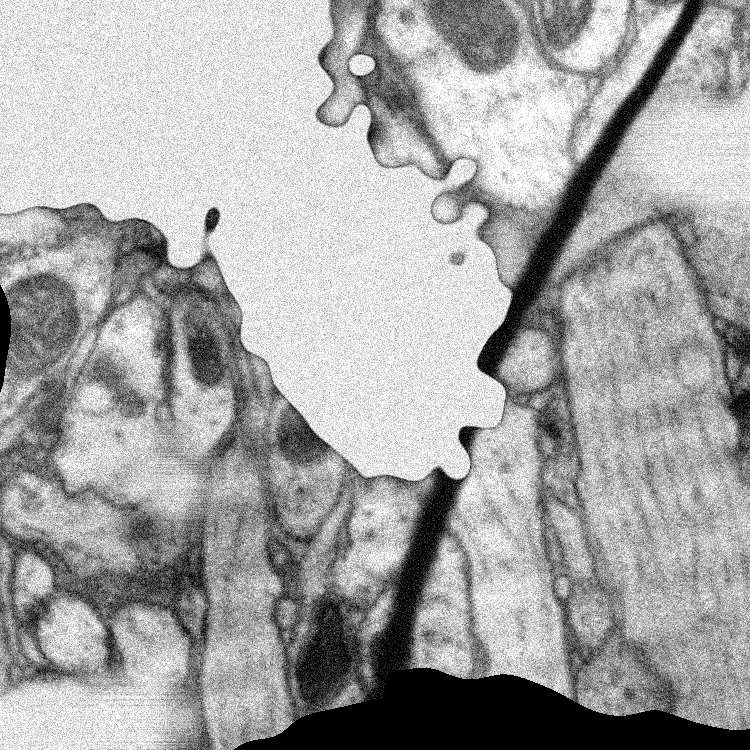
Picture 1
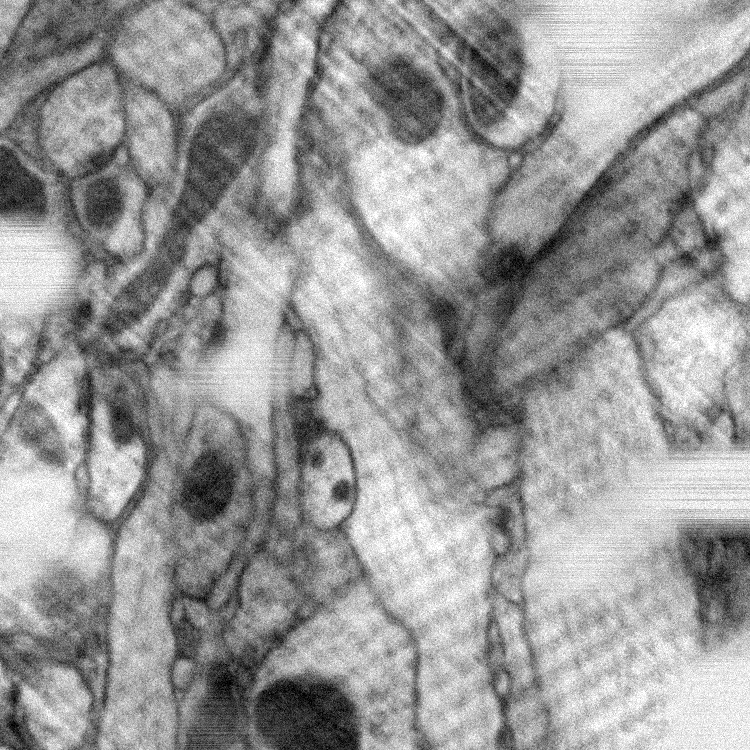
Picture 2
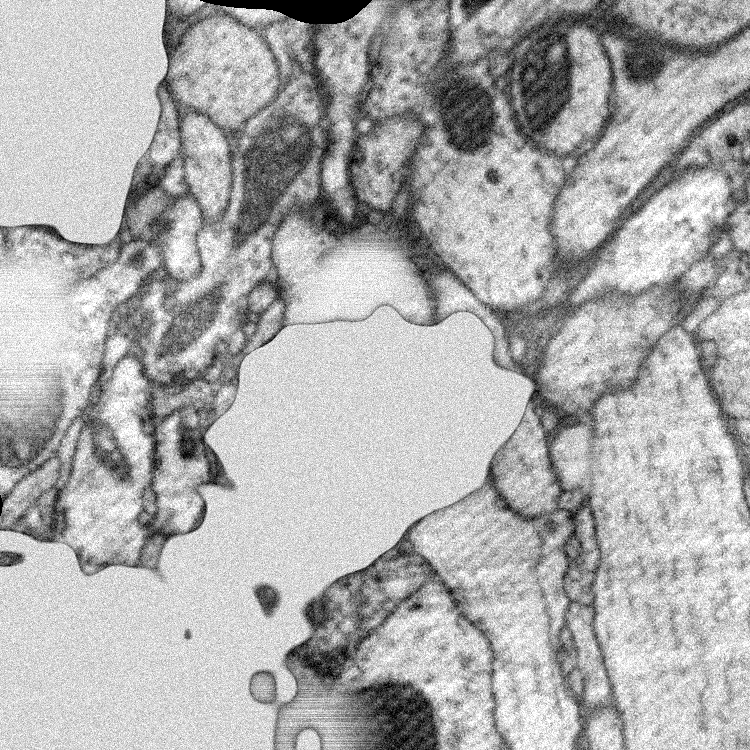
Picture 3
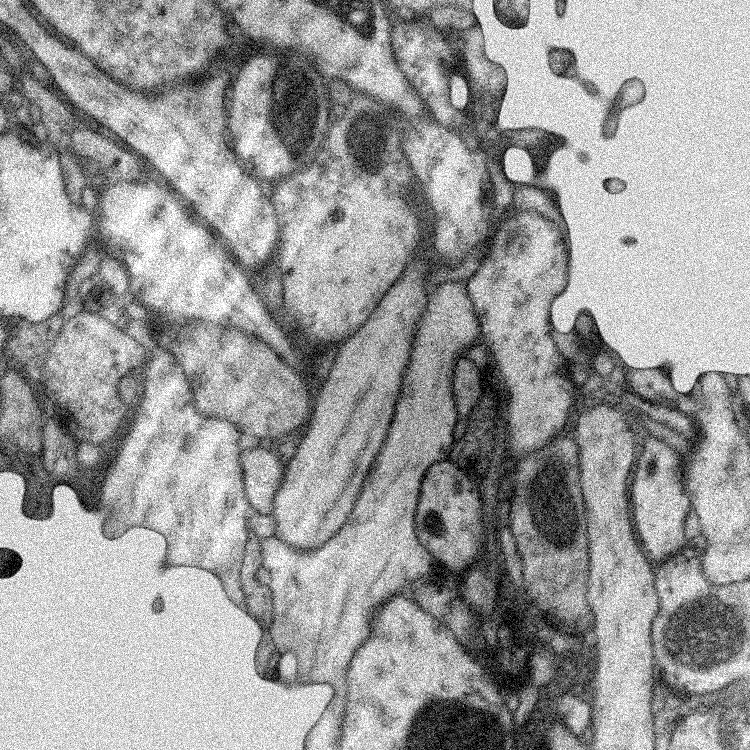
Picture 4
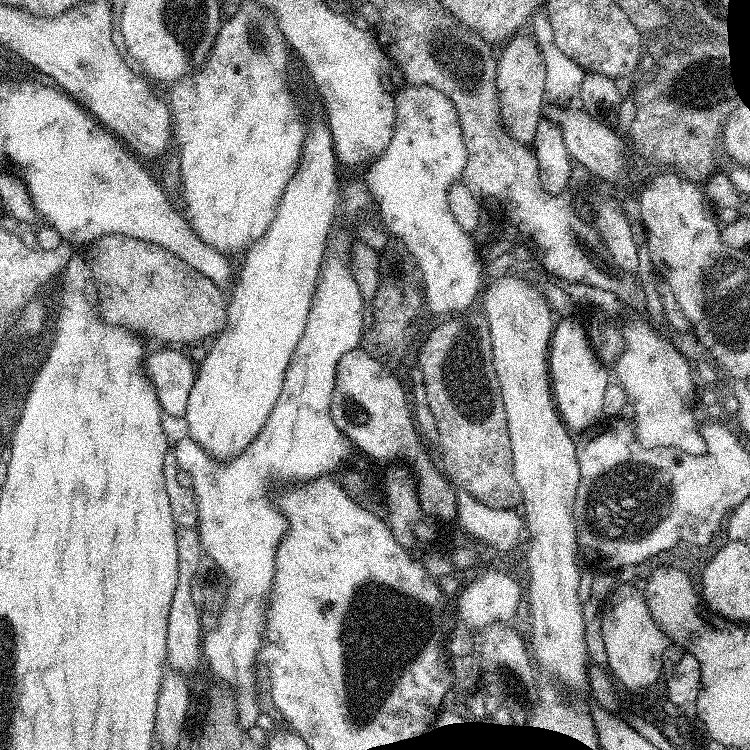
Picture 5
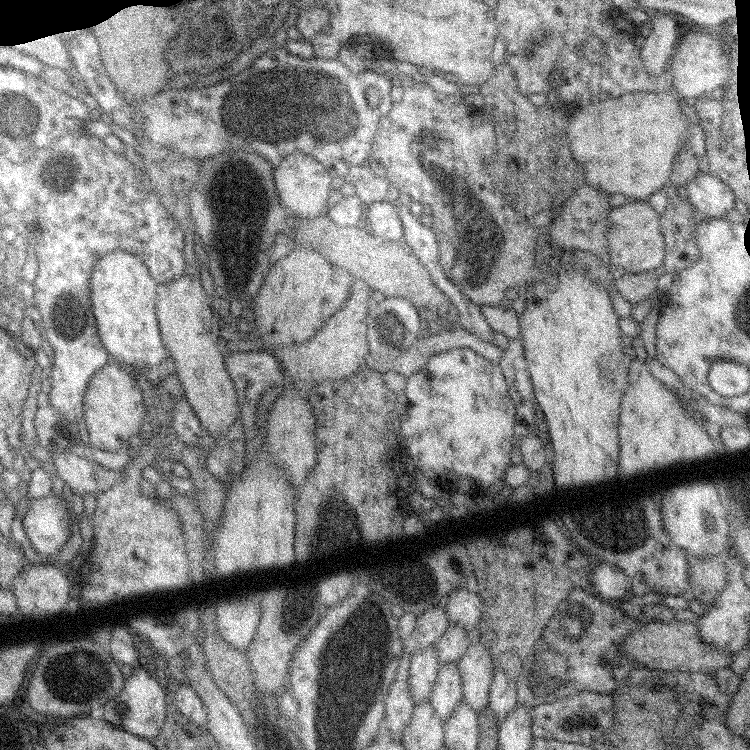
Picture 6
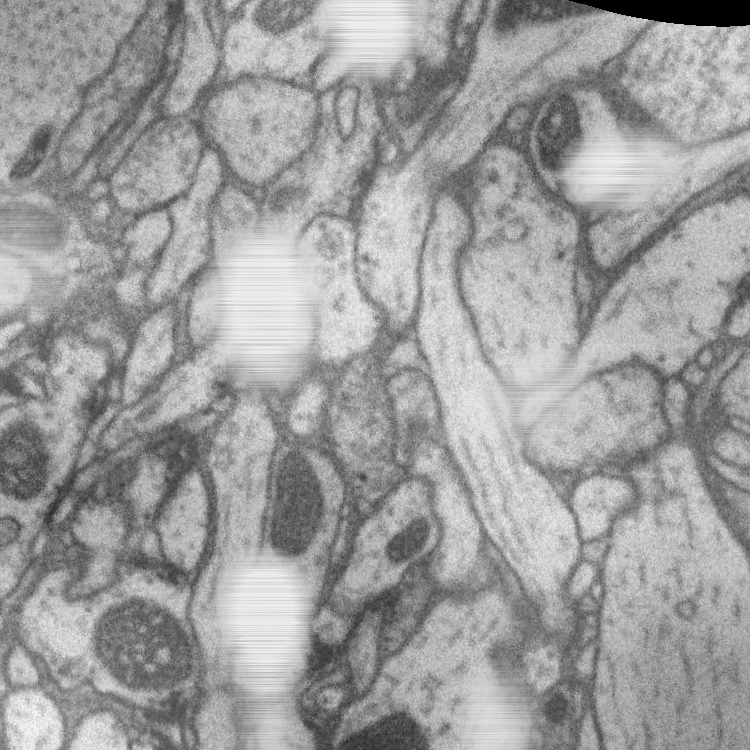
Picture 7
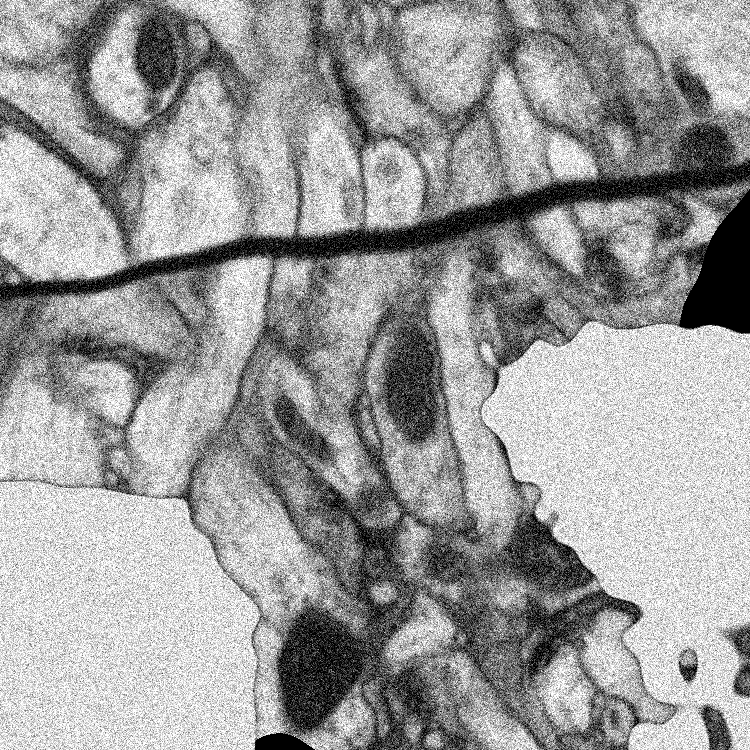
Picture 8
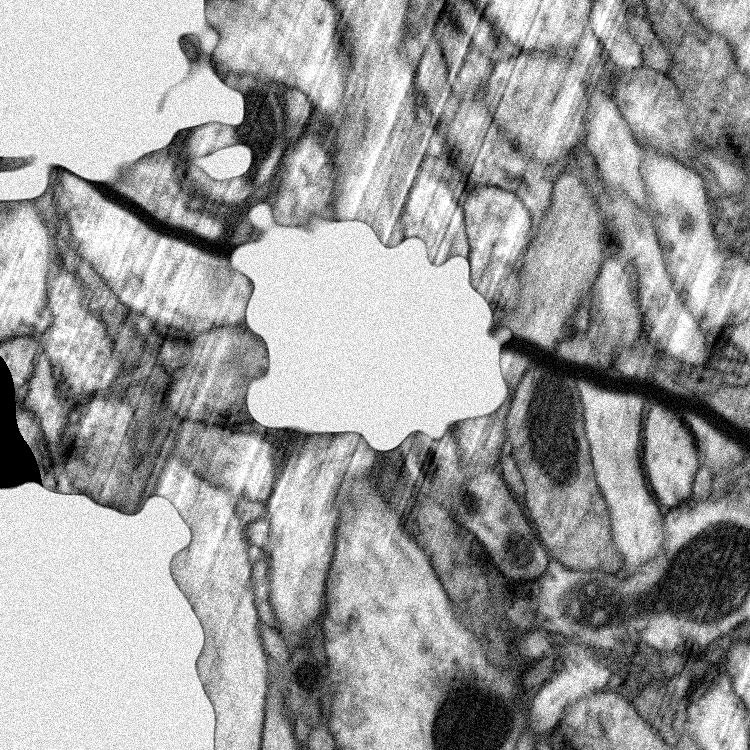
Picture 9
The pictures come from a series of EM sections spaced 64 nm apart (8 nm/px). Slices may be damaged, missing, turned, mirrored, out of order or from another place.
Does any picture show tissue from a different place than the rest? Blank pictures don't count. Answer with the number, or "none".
6

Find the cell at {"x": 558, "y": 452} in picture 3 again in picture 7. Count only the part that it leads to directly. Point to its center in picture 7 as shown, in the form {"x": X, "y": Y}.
{"x": 596, "y": 500}

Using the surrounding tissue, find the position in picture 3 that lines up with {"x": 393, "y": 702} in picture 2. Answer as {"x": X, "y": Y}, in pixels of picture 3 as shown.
{"x": 469, "y": 709}

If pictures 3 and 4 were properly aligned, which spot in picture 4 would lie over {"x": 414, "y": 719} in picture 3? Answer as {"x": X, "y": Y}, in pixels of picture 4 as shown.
{"x": 427, "y": 742}

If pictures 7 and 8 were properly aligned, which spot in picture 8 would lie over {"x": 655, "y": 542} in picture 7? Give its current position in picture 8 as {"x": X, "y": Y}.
{"x": 55, "y": 425}

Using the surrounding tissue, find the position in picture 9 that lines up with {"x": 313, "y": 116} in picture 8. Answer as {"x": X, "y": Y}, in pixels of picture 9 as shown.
{"x": 414, "y": 175}

